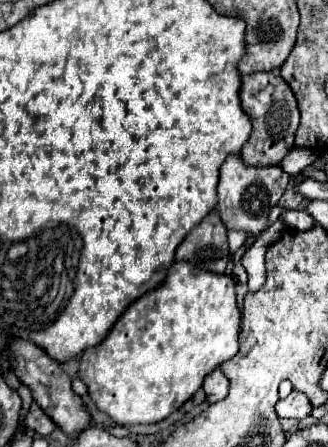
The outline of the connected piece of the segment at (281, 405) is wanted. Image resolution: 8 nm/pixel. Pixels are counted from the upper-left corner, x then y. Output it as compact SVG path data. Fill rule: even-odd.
M292 391L286 399L280 399L276 403L276 413L278 417L292 417L292 419L304 419L312 413L312 403L310 399L300 393L300 391Z

